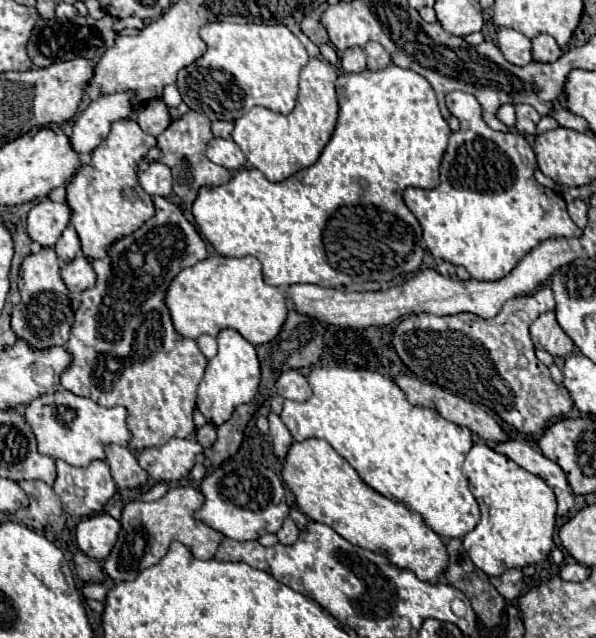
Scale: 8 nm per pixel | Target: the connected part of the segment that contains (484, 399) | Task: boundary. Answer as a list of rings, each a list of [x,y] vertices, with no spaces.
[[[543,287],[537,293],[509,299],[501,307],[499,315],[491,319],[483,319],[473,313],[457,313],[451,317],[429,313],[415,315],[415,331],[431,333],[393,333],[391,343],[399,359],[419,379],[449,389],[451,393],[475,403],[483,403],[521,433],[539,433],[547,427],[545,423],[553,417],[565,417],[573,407],[563,385],[553,383],[549,369],[535,357],[529,337],[529,325],[541,313],[553,309],[553,291],[551,287]]]

